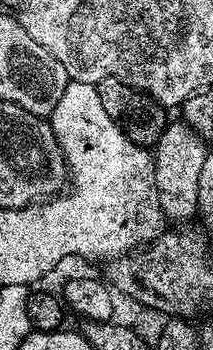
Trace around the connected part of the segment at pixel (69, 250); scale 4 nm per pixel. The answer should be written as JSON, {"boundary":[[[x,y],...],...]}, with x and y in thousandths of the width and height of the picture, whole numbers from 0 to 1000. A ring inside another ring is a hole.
{"boundary":[[[319,229],[286,260],[286,283],[268,283],[268,306],[230,326],[230,343],[310,480],[333,480],[333,551],[300,563],[244,560],[197,580],[150,580],[146,614],[230,614],[230,649],[249,649],[268,669],[263,737],[352,731],[404,740],[427,723],[484,723],[521,740],[704,700],[756,663],[746,577],[718,569],[714,440],[676,417],[610,403],[559,371],[549,351],[512,340],[460,251],[418,237]]]}

